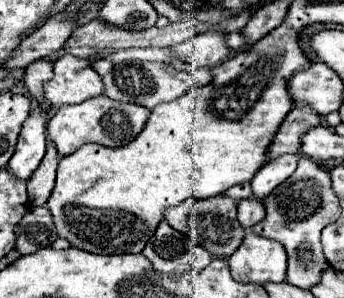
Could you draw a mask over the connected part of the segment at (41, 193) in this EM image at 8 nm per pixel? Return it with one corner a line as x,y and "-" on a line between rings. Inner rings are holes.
47,141
47,153
45,153
41,165
37,167
37,171
27,181
27,193
29,193
31,205
47,203
47,199
55,187
57,163
59,163
59,155
55,151
55,145
53,145
53,141

